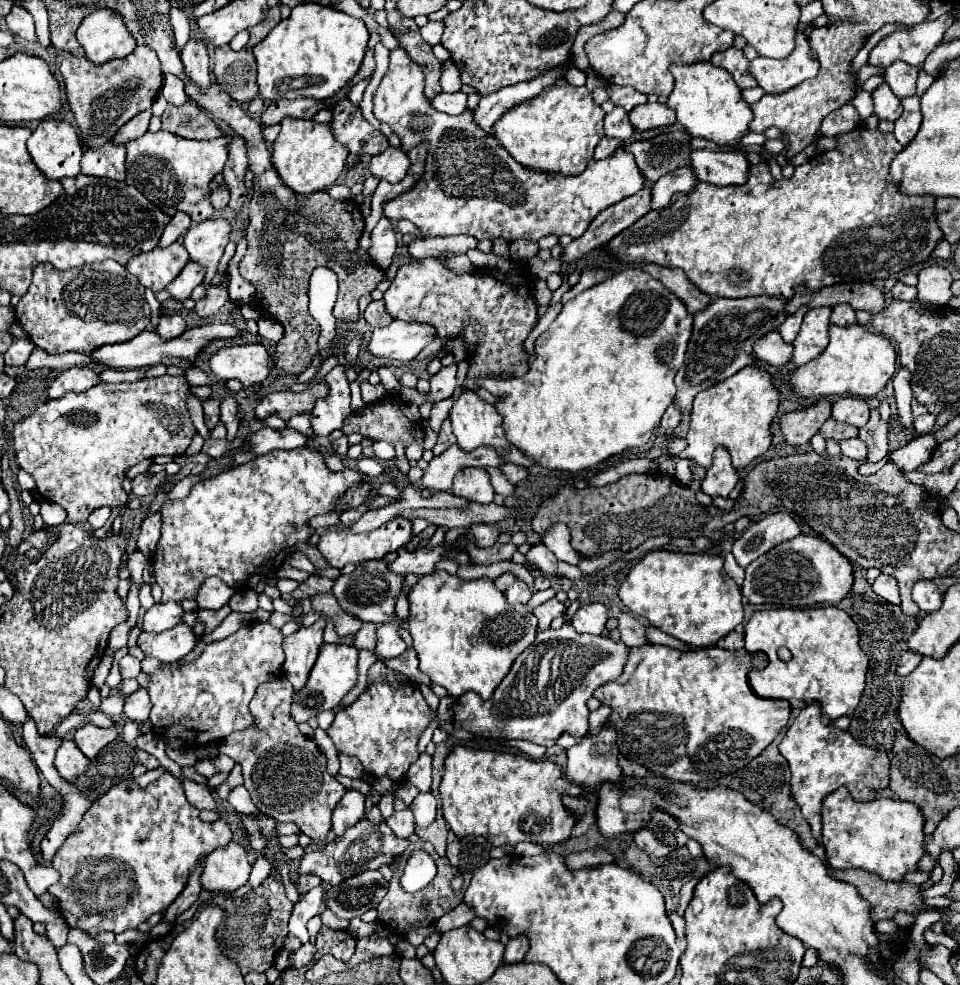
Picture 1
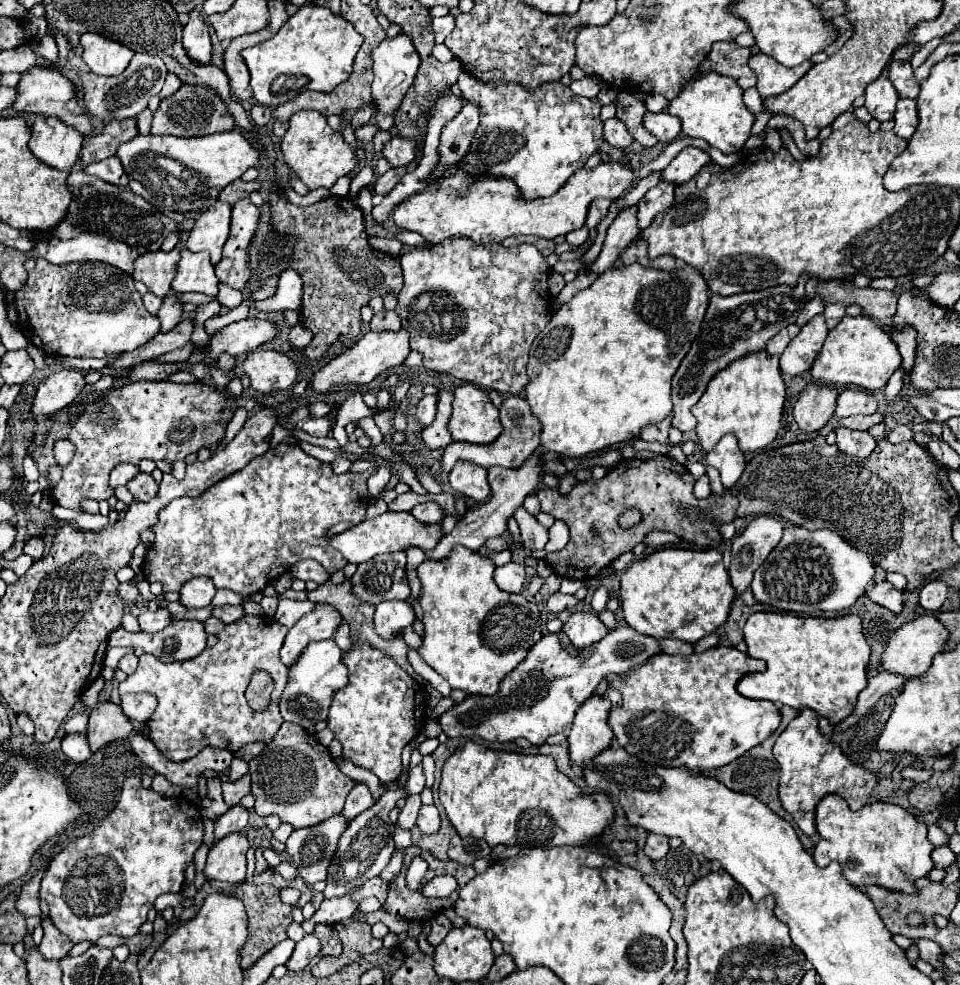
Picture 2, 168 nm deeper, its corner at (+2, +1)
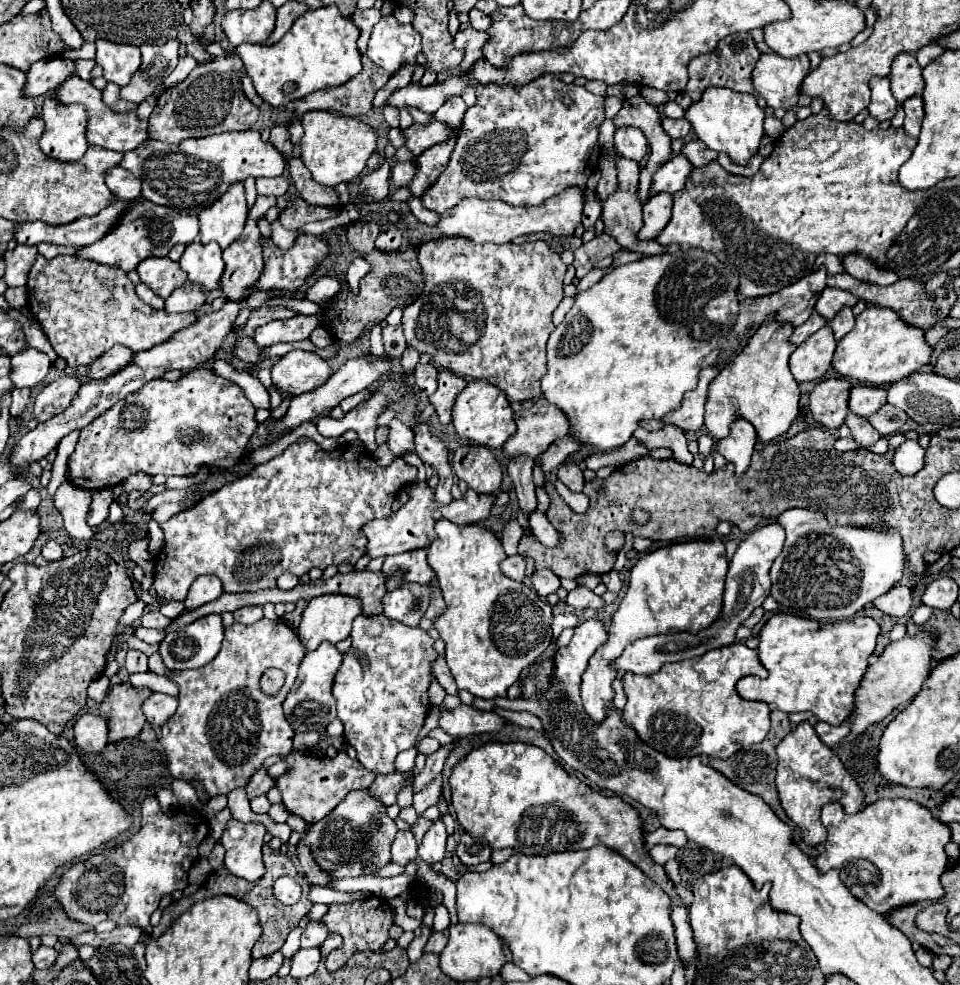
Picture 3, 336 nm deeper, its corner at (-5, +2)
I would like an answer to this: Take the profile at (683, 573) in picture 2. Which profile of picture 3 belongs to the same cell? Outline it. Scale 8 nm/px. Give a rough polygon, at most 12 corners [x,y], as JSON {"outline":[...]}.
{"outline":[[720,540],[636,562],[608,642],[582,676],[594,724],[614,700],[610,662],[638,638],[720,618]]}

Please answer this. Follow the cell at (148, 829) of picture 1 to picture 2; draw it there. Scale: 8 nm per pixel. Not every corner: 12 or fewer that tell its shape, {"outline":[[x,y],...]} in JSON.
{"outline":[[123,785],[49,865],[39,897],[73,943],[133,937],[179,893],[199,809]]}

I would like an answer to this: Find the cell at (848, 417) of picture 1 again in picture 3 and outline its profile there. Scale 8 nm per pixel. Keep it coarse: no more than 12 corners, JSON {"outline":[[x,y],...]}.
{"outline":[[870,386],[850,390],[850,410],[870,416],[886,404],[886,390]]}

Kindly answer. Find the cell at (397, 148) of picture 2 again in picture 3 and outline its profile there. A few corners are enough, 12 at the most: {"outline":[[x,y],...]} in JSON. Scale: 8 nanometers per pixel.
{"outline":[[432,120],[412,124],[404,132],[412,156],[444,142],[450,128]]}

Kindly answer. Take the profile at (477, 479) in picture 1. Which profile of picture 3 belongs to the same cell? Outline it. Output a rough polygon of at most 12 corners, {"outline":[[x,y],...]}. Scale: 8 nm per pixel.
{"outline":[[476,444],[454,450],[458,480],[480,494],[496,494],[502,468]]}

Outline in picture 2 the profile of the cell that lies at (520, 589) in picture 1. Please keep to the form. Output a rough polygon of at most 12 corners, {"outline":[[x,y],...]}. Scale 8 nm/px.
{"outline":[[507,563],[495,569],[495,583],[509,593],[521,593],[525,567]]}

